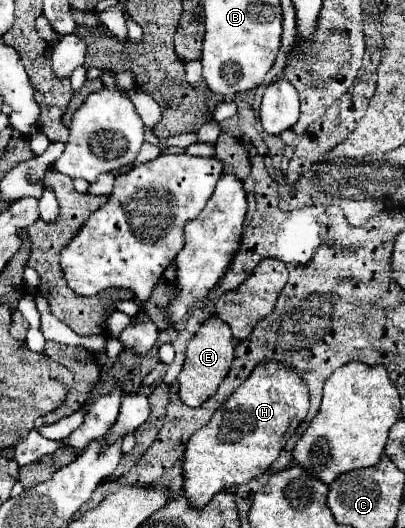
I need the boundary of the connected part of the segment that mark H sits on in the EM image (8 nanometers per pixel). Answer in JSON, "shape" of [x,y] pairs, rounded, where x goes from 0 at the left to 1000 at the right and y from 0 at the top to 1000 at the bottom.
{"shape":[[[686,686],[637,689],[607,723],[558,758],[548,773],[528,780],[519,799],[474,822],[454,860],[454,939],[464,939],[479,962],[504,962],[528,936],[573,920],[607,917],[612,909],[652,898],[672,875],[691,864],[711,830],[731,818],[765,773],[765,746],[756,723],[721,697]]]}

